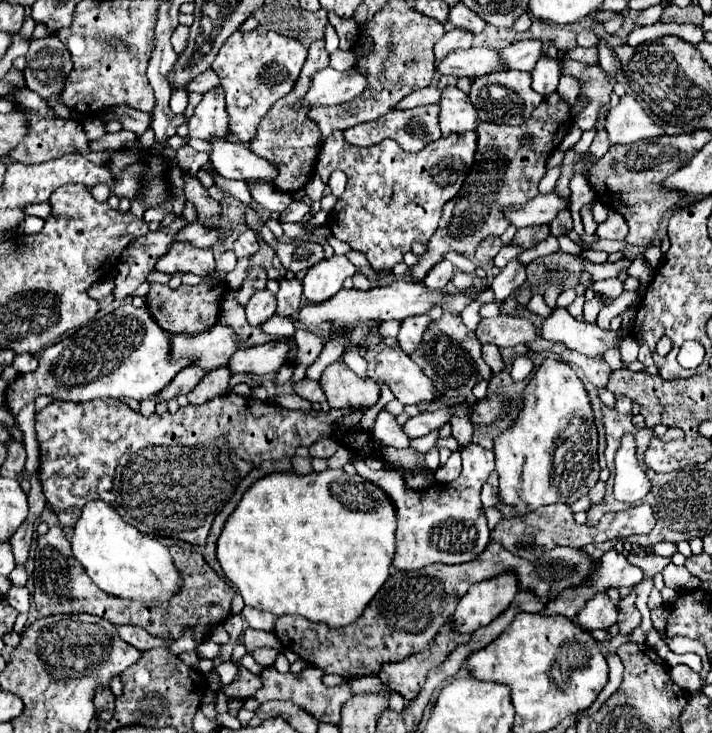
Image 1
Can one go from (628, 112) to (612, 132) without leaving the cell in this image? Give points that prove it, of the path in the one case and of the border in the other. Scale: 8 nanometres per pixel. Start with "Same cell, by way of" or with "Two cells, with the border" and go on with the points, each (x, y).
Same cell, by way of (617, 120)

